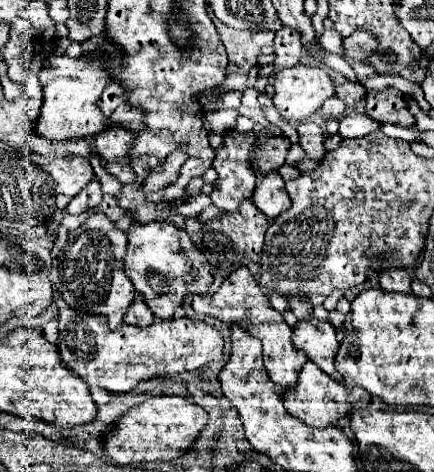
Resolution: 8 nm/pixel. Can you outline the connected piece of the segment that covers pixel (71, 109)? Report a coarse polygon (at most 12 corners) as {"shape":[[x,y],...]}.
{"shape":[[98,47],[50,55],[38,73],[48,139],[110,125],[98,97],[112,77]]}

